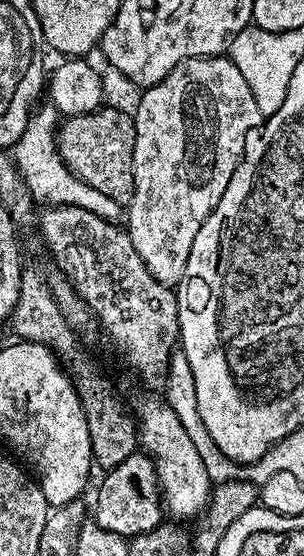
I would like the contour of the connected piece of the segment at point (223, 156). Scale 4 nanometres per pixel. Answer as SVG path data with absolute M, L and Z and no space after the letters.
M224 55L186 59L178 63L162 83L149 85L141 93L144 94L134 108L134 191L126 203L126 232L150 275L154 275L158 283L175 287L186 271L190 247L194 247L202 223L206 223L214 207L218 207L240 158L244 156L246 135L250 130L260 128L262 118L258 103L254 103L254 91L250 91L250 81Z

